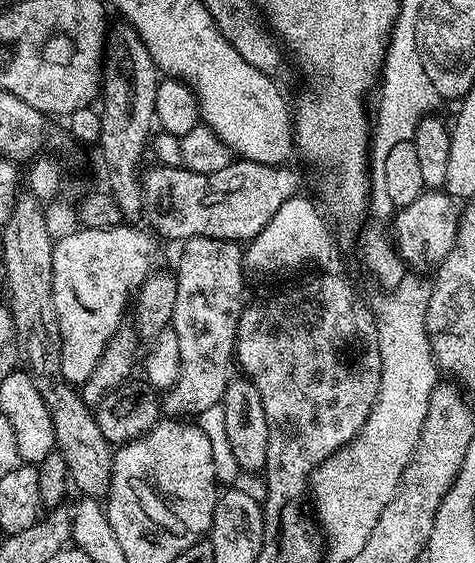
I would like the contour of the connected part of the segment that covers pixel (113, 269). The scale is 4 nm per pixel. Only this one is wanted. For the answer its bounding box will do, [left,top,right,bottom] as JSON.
[52,222,155,386]

